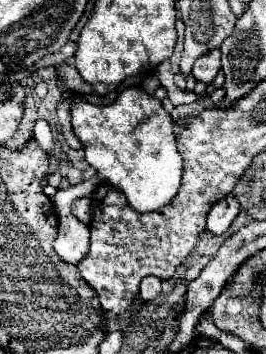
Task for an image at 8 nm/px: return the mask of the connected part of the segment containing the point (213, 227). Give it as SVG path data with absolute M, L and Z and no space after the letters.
M224 196L224 198L218 200L218 202L212 206L212 210L208 212L206 230L208 230L210 234L216 234L216 236L224 234L224 232L230 228L232 220L238 216L238 210L240 210L238 200L232 198L232 196Z

